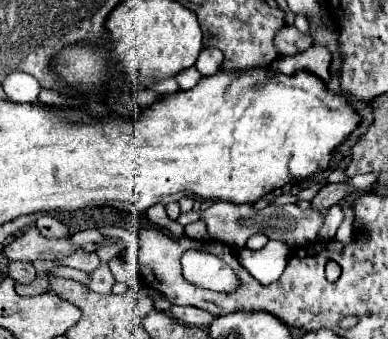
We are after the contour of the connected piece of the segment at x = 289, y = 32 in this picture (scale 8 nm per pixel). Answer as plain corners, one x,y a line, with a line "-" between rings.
284,26
284,28
280,28
278,34
276,34
276,38
274,38
274,48
278,50
280,56
300,54
300,52
304,52
310,44
312,44
312,38
300,34
294,26

